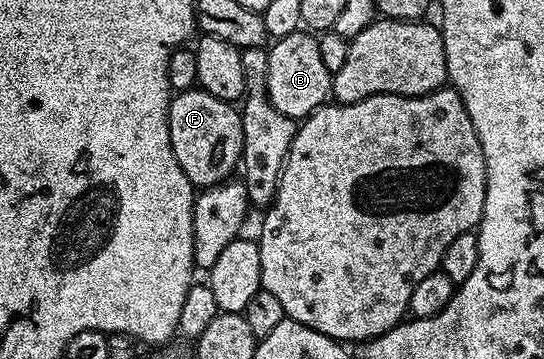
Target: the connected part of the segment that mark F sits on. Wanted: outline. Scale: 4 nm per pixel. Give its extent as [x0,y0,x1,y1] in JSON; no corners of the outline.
[166,87,243,187]

